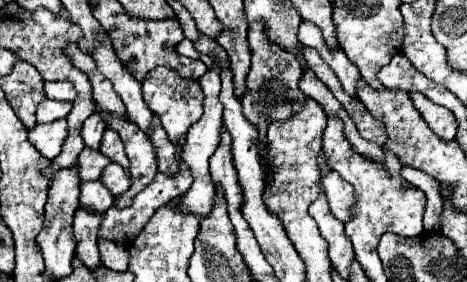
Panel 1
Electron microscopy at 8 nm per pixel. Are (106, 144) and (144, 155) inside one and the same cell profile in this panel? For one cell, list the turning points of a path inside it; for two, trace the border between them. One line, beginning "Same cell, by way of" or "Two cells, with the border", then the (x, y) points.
Two cells, with the border (106, 128), (114, 129), (123, 140), (123, 145), (130, 161), (130, 169), (128, 170)

